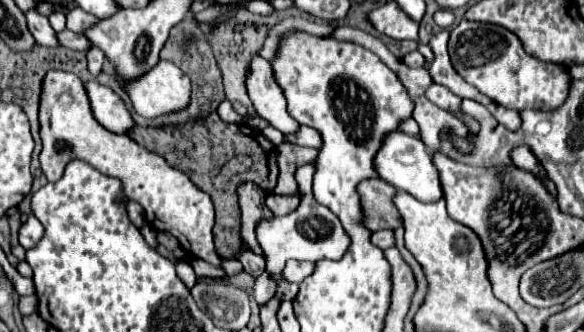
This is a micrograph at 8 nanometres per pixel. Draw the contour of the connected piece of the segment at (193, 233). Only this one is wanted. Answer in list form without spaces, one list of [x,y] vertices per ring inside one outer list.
[[[49,71],[45,75],[39,121],[43,141],[39,159],[49,181],[61,179],[67,163],[73,159],[89,163],[103,175],[119,177],[123,181],[125,195],[143,207],[145,219],[153,229],[173,233],[187,255],[221,267],[221,257],[213,245],[215,209],[209,195],[195,187],[195,183],[191,183],[183,171],[171,167],[161,155],[147,151],[129,135],[117,135],[101,127],[93,117],[85,85],[77,75],[65,71]]]

